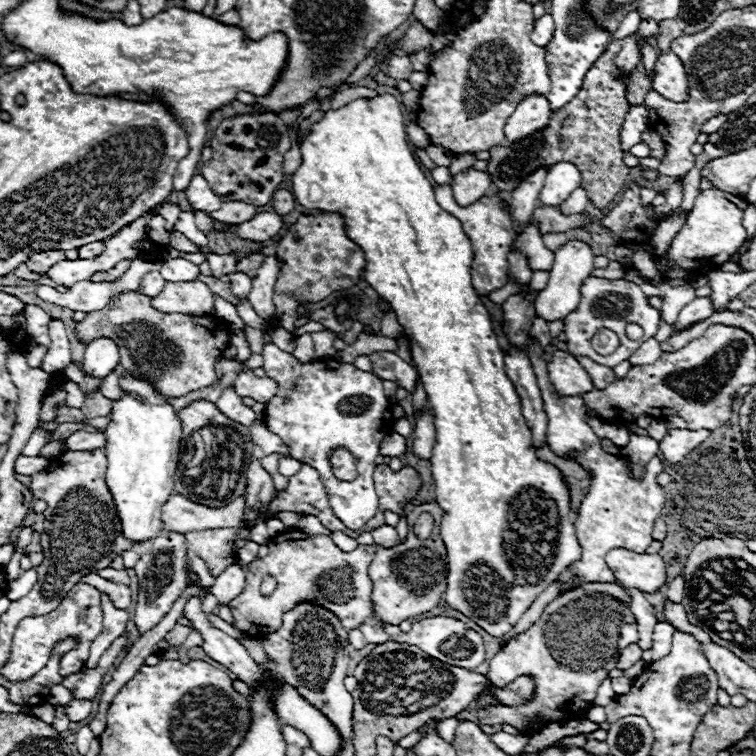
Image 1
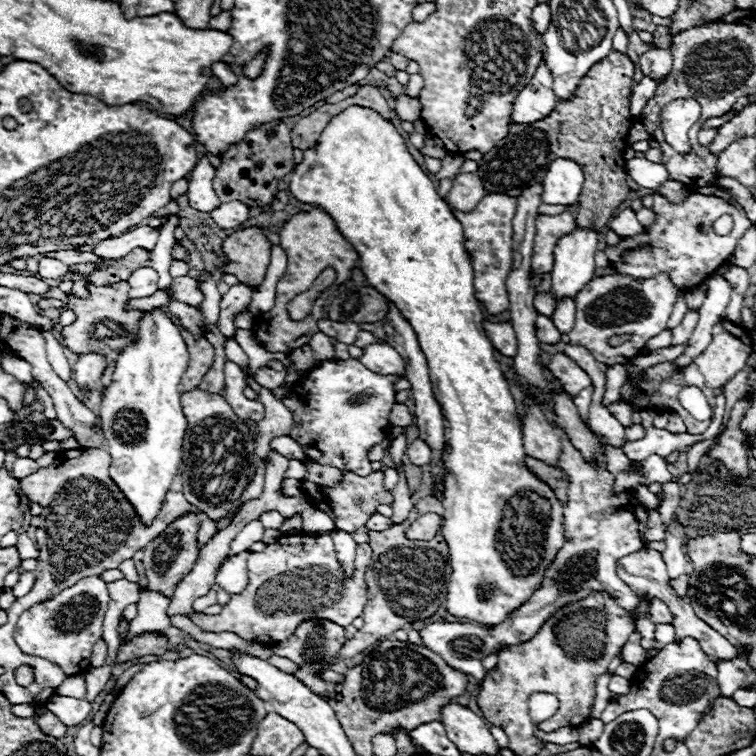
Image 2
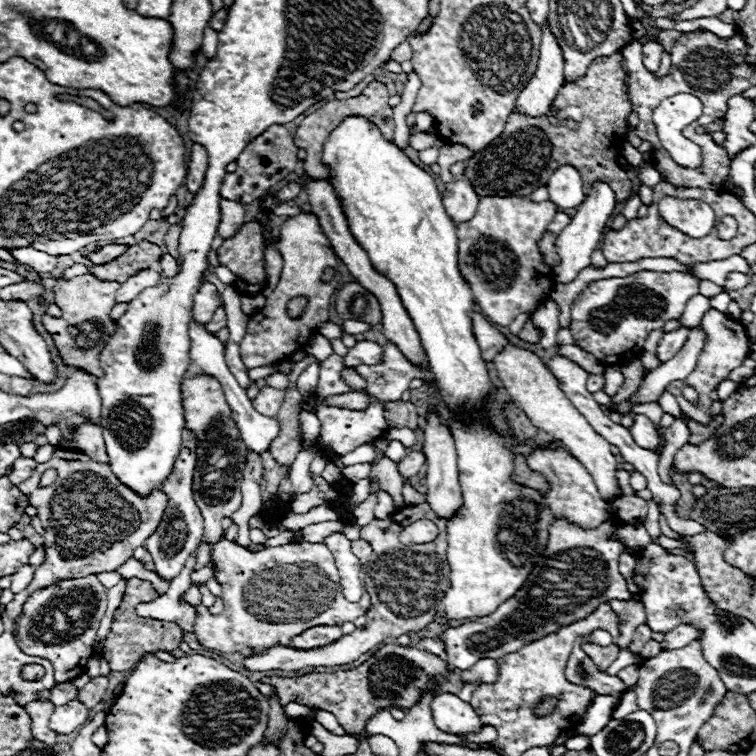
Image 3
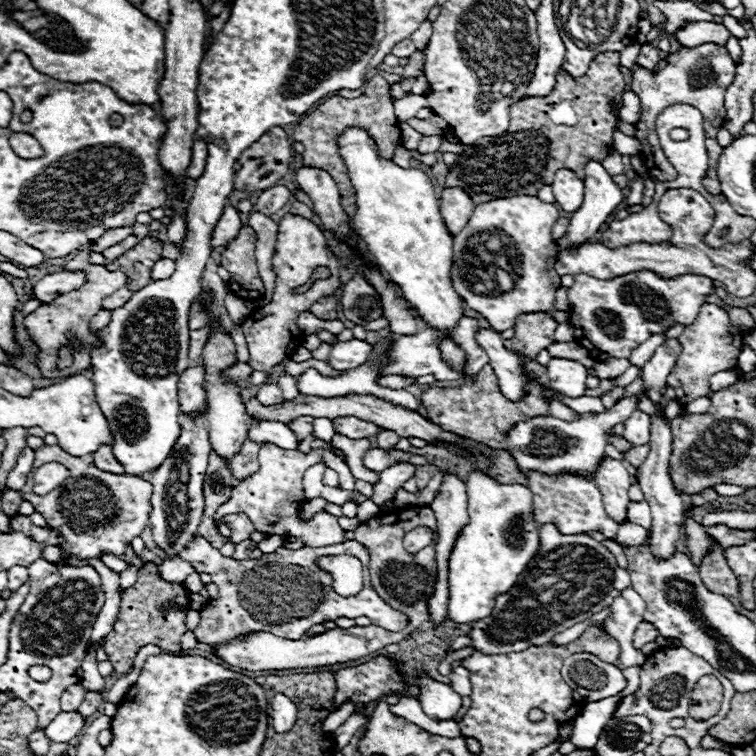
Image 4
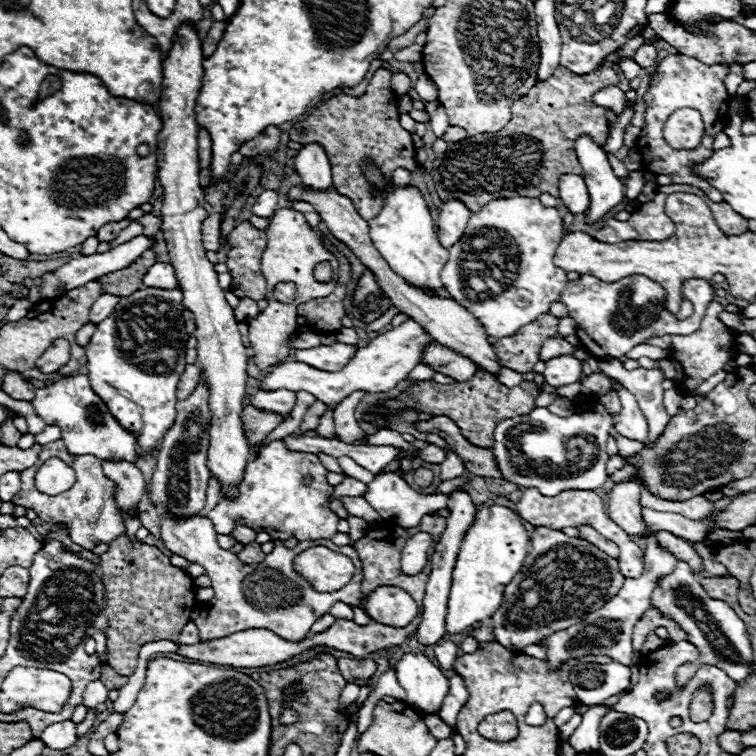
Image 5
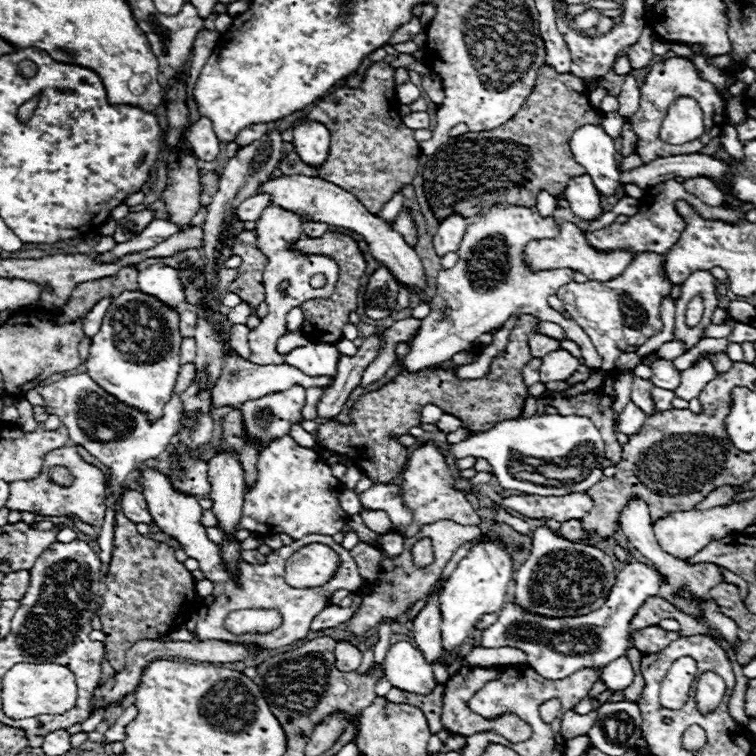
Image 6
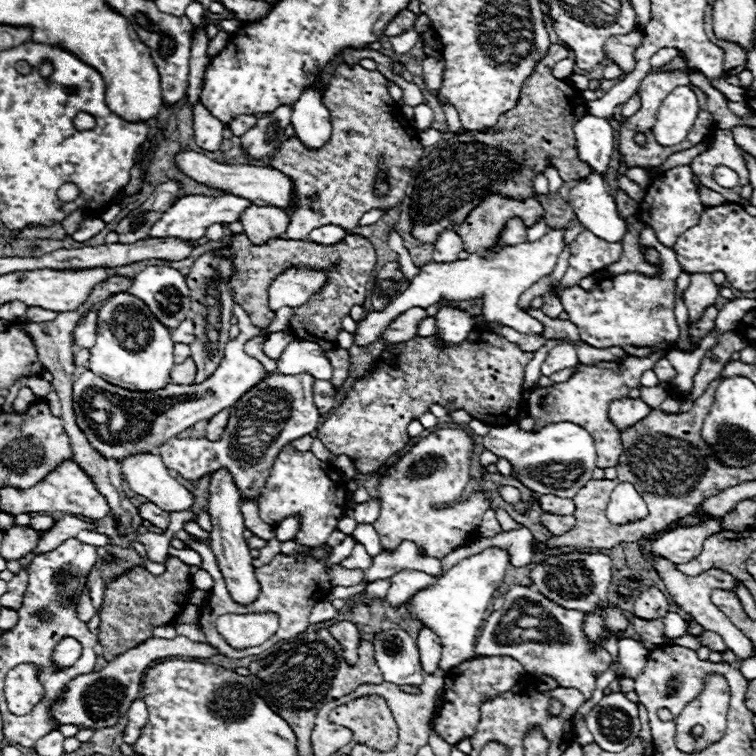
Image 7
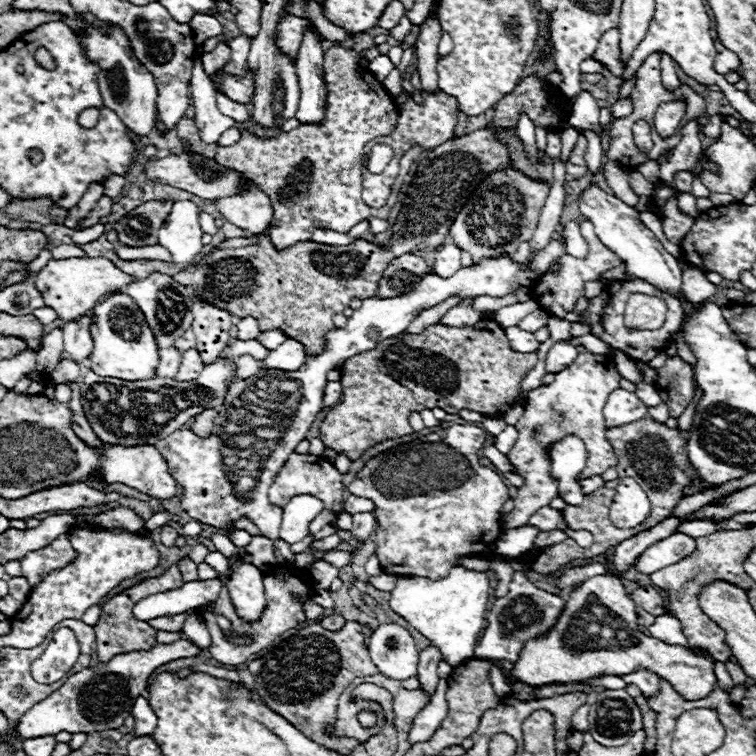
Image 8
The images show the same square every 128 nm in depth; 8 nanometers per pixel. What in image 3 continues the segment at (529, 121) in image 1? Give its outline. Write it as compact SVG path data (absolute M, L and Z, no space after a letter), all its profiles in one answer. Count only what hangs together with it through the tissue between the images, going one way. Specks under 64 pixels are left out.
M544 24L542 28L544 28L544 38L540 46L538 68L528 86L516 98L514 110L518 114L528 114L528 116L546 114L552 108L552 102L564 84L564 60L560 46L554 34L550 32L548 24Z

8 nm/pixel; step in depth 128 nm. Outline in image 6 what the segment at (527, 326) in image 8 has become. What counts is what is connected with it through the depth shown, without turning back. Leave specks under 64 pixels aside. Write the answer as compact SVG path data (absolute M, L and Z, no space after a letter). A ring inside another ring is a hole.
M564 222L560 226L560 236L556 240L536 240L530 242L526 246L526 260L532 264L532 268L536 270L548 270L548 268L570 268L576 272L582 272L584 276L588 276L588 280L612 280L620 274L624 274L624 270L628 268L628 264L632 264L632 260L636 258L634 252L628 250L612 250L612 252L600 252L596 248L592 248L586 242L586 236L580 228L576 228L570 222ZM542 324L542 326L538 328L538 332L548 334L548 336L550 336L550 338L554 338L554 340L564 340L564 338L566 338L564 330L562 330L558 324Z

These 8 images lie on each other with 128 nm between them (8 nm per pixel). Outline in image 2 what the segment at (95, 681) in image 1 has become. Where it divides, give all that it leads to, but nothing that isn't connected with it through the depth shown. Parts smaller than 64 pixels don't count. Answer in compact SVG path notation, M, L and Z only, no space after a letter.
M142 590L138 600L138 616L130 620L130 632L126 634L126 638L132 640L134 636L140 636L144 632L158 632L168 628L170 626L170 618L166 616L168 604L170 604L168 598Z

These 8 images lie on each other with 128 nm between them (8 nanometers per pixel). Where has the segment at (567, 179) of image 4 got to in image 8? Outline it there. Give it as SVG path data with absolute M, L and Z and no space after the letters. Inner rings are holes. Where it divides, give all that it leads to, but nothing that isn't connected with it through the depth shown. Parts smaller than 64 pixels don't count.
M592 132L584 134L588 138L588 150L586 150L586 164L588 164L588 170L592 174L596 174L600 168L602 168L602 146L600 146L600 138ZM590 186L590 188L582 190L578 208L580 208L580 214L588 222L592 222L594 232L602 240L602 244L608 246L610 250L614 250L626 262L626 270L630 276L642 278L668 294L674 294L676 290L682 288L682 270L680 270L678 260L672 254L668 254L662 248L662 244L658 242L658 238L640 222L638 210L634 210L632 206L624 204L622 200L606 194L598 186Z

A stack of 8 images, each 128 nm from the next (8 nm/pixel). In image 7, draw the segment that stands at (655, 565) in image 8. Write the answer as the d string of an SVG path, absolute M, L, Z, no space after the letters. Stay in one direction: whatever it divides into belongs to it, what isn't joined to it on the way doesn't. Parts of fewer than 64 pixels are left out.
M710 518L696 526L678 526L654 540L654 552L674 564L684 564L700 554L706 538L718 532L722 532L722 518Z

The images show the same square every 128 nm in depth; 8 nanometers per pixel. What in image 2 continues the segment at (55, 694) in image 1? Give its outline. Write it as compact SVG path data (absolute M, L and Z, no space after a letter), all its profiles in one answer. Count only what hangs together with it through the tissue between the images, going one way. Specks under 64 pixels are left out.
M78 674L78 676L68 676L62 686L56 690L56 694L60 696L72 696L72 698L84 698L86 694L86 682L84 682L84 676Z

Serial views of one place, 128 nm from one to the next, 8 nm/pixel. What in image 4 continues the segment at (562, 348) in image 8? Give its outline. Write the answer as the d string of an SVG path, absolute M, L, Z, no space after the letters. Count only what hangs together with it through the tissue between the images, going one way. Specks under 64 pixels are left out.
M552 358L546 370L550 380L548 386L552 390L570 398L578 398L586 394L588 368L580 366L580 362L568 362L566 358Z

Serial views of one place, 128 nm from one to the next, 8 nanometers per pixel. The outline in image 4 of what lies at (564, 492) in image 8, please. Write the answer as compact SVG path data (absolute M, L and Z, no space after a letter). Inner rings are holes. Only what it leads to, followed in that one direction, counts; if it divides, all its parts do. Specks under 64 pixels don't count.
M622 398L618 404L614 404L604 414L582 414L576 422L564 422L552 416L536 416L528 422L520 422L512 428L508 436L508 450L514 454L514 460L522 470L544 470L544 472L558 472L558 470L572 470L578 474L584 474L592 478L592 472L604 458L604 446L606 430L614 428L618 422L624 422L630 418L630 414L638 408L638 398ZM250 420L248 422L248 440L256 442L256 444L272 442L286 450L292 450L298 446L292 430L288 430L288 426L284 422L276 422L276 420ZM536 430L546 430L546 436L542 440L534 438ZM370 448L370 450L366 452L364 466L370 468L370 470L374 470L374 472L382 472L382 470L386 470L390 464L394 464L396 460L410 460L410 462L414 462L416 466L428 464L424 458L414 456L414 454L410 454L410 452L394 452L392 448L388 448L388 450L384 450L384 448Z

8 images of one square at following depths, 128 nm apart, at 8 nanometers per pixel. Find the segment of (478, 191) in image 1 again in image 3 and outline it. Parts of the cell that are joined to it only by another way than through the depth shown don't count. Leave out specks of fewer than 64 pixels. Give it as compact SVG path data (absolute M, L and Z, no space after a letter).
M456 178L450 184L446 184L446 190L442 194L444 208L448 210L448 216L460 224L476 214L478 208L478 194L474 192L472 184L464 178Z

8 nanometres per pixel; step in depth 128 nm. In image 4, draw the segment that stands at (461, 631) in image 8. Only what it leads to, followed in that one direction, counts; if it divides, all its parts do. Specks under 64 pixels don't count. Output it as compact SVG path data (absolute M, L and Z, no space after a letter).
M472 468L466 478L468 492L468 524L460 530L460 538L454 542L448 562L448 618L458 624L476 622L486 618L494 610L496 596L508 592L518 576L526 570L528 562L536 556L540 548L540 524L534 522L532 514L532 492L526 486L504 486L492 480L486 472Z

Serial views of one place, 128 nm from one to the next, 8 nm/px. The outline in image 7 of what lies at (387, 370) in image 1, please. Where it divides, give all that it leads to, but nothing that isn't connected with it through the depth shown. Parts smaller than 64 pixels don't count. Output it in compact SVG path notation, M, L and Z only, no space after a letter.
M296 340L286 346L278 358L280 374L310 374L314 380L330 380L332 364L326 352L308 340Z

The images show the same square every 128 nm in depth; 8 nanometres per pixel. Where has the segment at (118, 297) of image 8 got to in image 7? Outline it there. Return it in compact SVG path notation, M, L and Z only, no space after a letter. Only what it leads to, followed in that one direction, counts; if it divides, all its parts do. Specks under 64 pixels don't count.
M120 292L108 298L98 310L96 334L98 338L90 348L88 368L106 382L142 392L156 392L170 382L170 372L174 368L174 340L170 330L136 296Z

